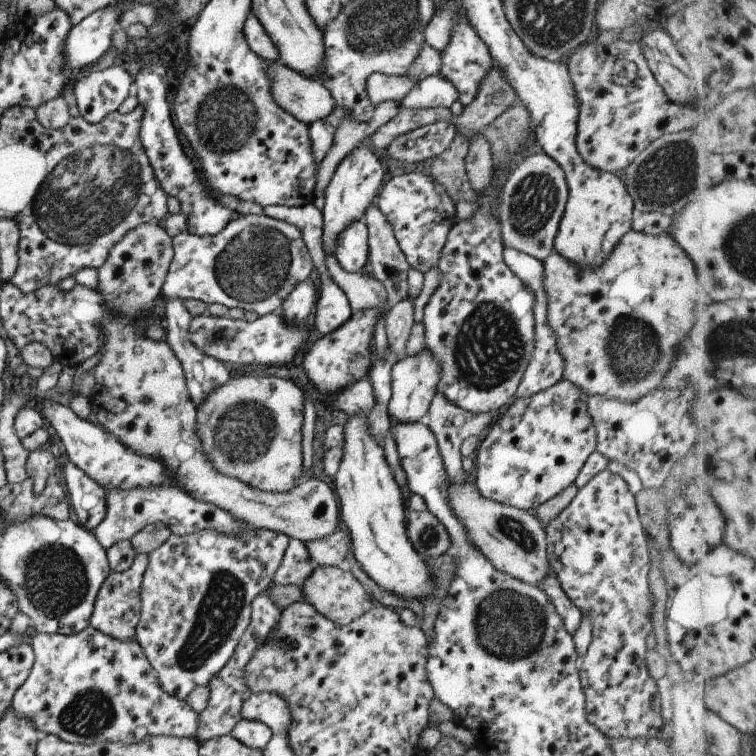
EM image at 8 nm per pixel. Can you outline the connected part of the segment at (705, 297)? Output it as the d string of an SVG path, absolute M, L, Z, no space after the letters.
M630 229L620 238L606 262L594 270L580 268L557 252L544 260L543 268L544 290L548 294L548 326L554 330L558 350L564 358L563 378L589 397L600 394L636 402L661 386L679 348L678 342L684 340L694 326L695 312L704 304L712 304L708 282L704 292L690 257L668 232L654 236Z

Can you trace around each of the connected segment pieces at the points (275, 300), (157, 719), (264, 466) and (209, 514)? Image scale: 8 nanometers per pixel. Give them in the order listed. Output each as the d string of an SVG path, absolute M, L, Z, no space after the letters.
M248 214L248 215L240 215L238 219L231 220L222 232L216 234L216 236L196 236L195 234L190 234L190 232L183 231L179 233L177 236L171 238L173 244L173 259L170 263L170 268L168 274L166 275L166 280L164 281L161 297L159 301L165 300L174 300L174 298L182 299L196 299L201 300L202 302L209 304L222 304L222 306L226 306L226 308L243 308L245 311L254 310L260 316L277 312L280 309L280 306L283 304L286 297L300 284L300 282L304 282L304 280L308 280L308 278L313 276L312 268L314 268L313 260L310 256L308 247L302 238L302 233L296 226L284 222L279 221L264 214Z
M88 627L74 634L35 634L32 642L34 666L26 682L16 690L12 708L18 716L34 724L41 735L54 734L68 743L100 745L107 742L136 744L152 736L192 738L198 730L198 714L186 699L170 696L161 689L157 674L147 661L136 636L130 640L112 638L95 628Z
M241 375L216 388L196 412L196 434L206 458L224 474L270 492L285 493L303 480L304 397L290 379Z
M174 484L162 486L150 486L150 488L103 488L106 494L106 516L94 529L98 542L104 550L118 544L123 540L131 541L132 537L148 524L164 522L175 535L192 534L200 530L218 530L226 532L228 536L238 536L242 530L246 530L246 523L234 518L230 512L218 508L214 504L208 504L192 498L187 492L179 489Z

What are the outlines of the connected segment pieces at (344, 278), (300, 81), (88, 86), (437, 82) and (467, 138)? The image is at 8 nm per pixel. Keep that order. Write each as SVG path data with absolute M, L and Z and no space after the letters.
M325 254L325 260L332 280L344 291L352 309L380 308L386 302L386 289L368 270L349 273L341 268L335 256Z
M266 60L274 102L294 118L310 125L334 110L330 91L316 80L290 70L280 60Z
M112 65L80 78L74 84L74 96L84 120L90 124L98 124L108 114L118 111L120 104L130 94L133 77L130 66Z
M436 73L421 80L410 92L407 92L400 107L406 110L449 108L456 100L459 100L456 86L450 80L446 80L442 74Z
M460 130L456 131L450 146L434 158L430 168L430 178L434 178L438 184L445 186L454 204L464 200L464 202L474 202L476 191L472 188L468 174L465 171L466 155L468 148L476 135L466 135Z

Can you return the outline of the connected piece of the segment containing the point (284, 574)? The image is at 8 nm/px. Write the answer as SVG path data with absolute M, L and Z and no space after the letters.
M290 539L282 562L274 574L272 585L294 585L302 587L306 578L314 572L316 564L310 560L310 554L301 540Z

